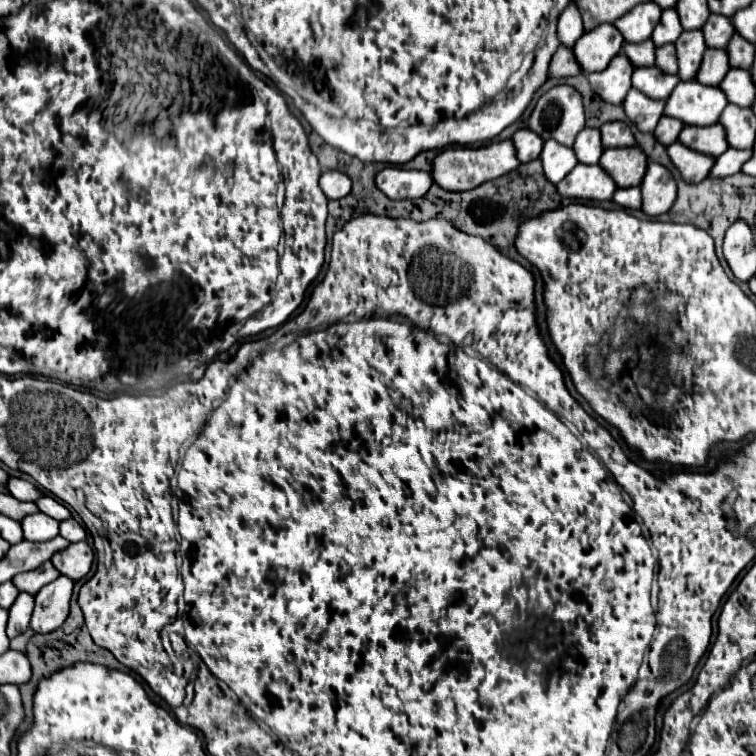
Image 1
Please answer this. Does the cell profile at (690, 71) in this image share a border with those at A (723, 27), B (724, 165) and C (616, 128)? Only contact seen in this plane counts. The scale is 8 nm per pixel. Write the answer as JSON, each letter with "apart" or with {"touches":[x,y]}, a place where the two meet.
{"A":{"touches":[704,38]},"B":"apart","C":"apart"}

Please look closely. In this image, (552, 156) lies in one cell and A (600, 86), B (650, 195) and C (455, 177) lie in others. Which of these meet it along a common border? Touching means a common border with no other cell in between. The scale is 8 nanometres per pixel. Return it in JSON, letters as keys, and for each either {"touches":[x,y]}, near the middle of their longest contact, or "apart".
{"A":"apart","B":"apart","C":"apart"}

